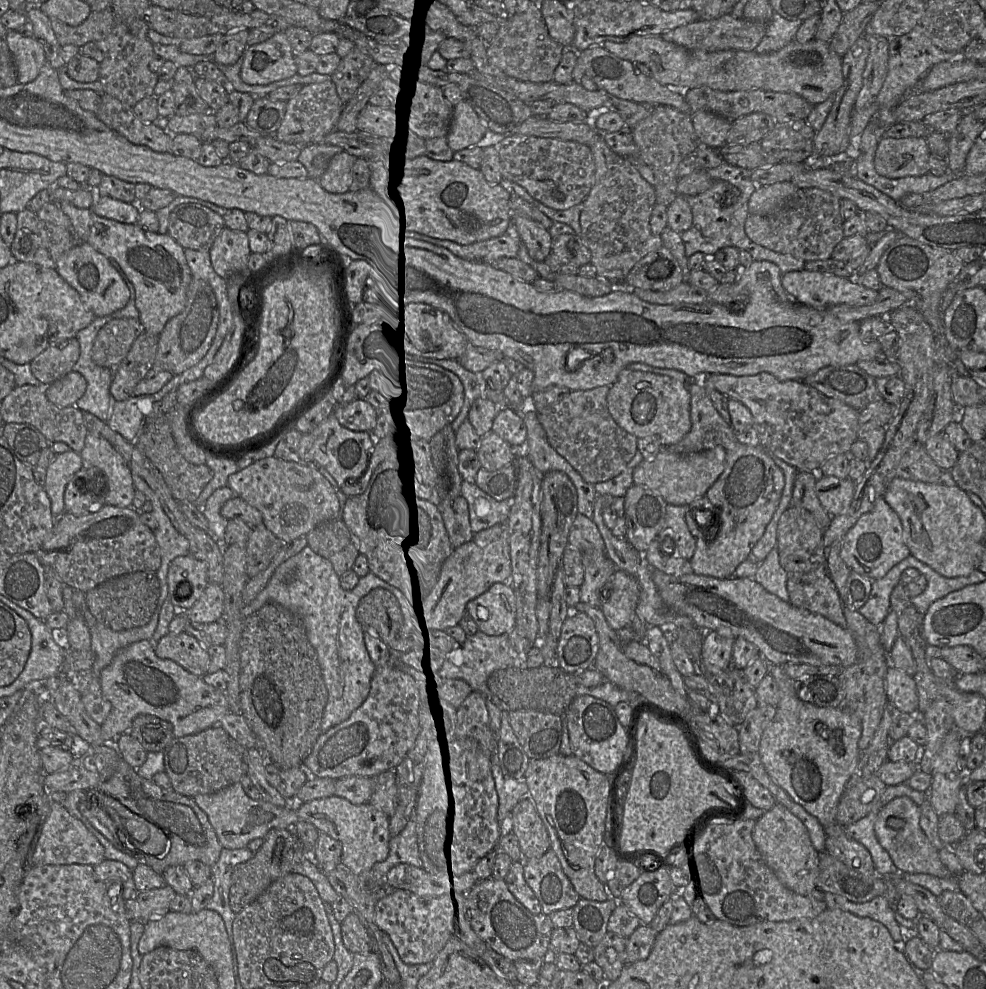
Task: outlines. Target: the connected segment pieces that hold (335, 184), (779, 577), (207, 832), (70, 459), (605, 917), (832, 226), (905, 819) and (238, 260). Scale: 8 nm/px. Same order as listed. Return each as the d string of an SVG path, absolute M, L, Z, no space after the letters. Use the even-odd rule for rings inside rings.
M347 151L335 154L326 170L317 179L320 186L329 193L345 193L352 183L352 168L355 157Z
M776 545L776 548L759 564L754 580L771 594L774 594L785 602L789 602L787 591L788 577L788 572L780 564Z
M122 757L114 774L97 790L115 798L129 810L160 828L166 835L167 842L164 853L157 856L140 854L114 821L98 816L100 821L95 816L90 816L89 820L102 835L110 840L116 848L136 858L139 863L146 864L155 872L163 875L170 866L184 866L189 861L200 861L211 867L219 859L223 847L207 815L197 806L193 798L181 795L174 790L166 790L155 784L153 780L139 776L136 769L131 767ZM106 827L110 828L113 833L110 833Z
M67 451L57 454L46 468L44 489L51 502L52 514L55 518L65 513L64 493L71 478L83 468L80 454Z
M610 897L603 902L579 899L573 907L573 925L580 942L594 948L604 937L607 930L609 917L618 905L623 905L621 898Z
M799 188L775 213L766 216L749 214L745 233L757 245L805 262L827 260L844 238L840 202L838 197L825 190Z
M907 796L896 797L888 802L879 811L874 825L874 832L880 845L900 871L931 874L940 878L952 876L941 862L939 851L921 829L920 816L920 806Z
M224 227L209 254L214 271L225 280L246 270L251 254L246 232Z

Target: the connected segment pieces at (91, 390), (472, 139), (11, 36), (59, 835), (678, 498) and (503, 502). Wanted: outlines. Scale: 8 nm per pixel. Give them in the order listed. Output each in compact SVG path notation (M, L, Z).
M109 259L112 266L119 272L122 279L125 281L126 285L129 288L130 291L130 298L127 303L127 305L121 309L118 310L110 315L103 316L103 317L96 317L87 327L80 330L76 334L76 338L80 345L80 355L73 366L72 371L80 373L87 382L87 389L85 394L75 403L75 406L81 410L82 412L89 412L102 420L103 422L107 422L110 418L112 406L113 406L113 398L110 395L109 387L111 384L111 381L113 379L113 372L115 369L107 368L107 367L101 367L96 365L92 360L92 346L95 342L95 339L99 333L99 331L110 321L114 319L127 319L127 320L134 320L137 322L139 320L139 311L136 307L136 295L135 295L135 289L132 284L132 282L128 279L124 271L122 270L121 266L114 260Z
M468 101L455 106L454 117L447 135L454 151L477 145L487 134L488 127Z
M14 30L7 32L5 40L14 59L18 83L34 81L47 62L42 43Z
M53 801L32 853L32 865L84 864L96 866L105 860L105 848L79 819L72 816L62 803Z
M717 446L696 453L679 454L662 449L652 459L646 459L634 470L633 483L660 495L667 504L689 506L705 497L710 487L718 480L726 467L726 452Z
M465 477L463 492L467 494L472 519L478 529L508 521L515 496L497 499L479 487L477 477Z

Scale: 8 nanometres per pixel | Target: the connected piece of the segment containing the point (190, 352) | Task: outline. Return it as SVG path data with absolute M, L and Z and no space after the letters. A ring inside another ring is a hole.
M192 278L184 309L166 323L159 335L153 366L178 375L196 365L206 355L215 338L219 318L219 307L212 287L202 279Z

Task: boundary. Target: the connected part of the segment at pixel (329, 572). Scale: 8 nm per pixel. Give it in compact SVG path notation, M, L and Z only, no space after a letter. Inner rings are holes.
M306 546L283 562L267 586L250 603L244 604L244 620L267 603L281 605L302 619L308 640L317 653L328 693L321 719L322 732L348 719L369 695L376 669L366 650L356 611L360 600L377 588L390 591L389 584L369 572L352 591L343 591L331 562Z

